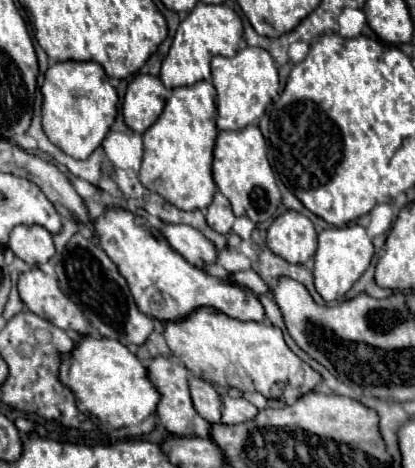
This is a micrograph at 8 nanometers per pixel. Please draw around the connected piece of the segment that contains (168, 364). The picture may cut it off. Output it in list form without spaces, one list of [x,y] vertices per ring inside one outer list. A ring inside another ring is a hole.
[[[154,357],[148,365],[148,377],[150,381],[154,383],[156,391],[160,393],[160,401],[158,401],[158,407],[156,407],[156,413],[158,413],[158,421],[172,433],[172,435],[180,435],[180,437],[192,437],[192,435],[198,435],[198,437],[208,437],[208,429],[210,429],[210,423],[204,421],[192,407],[192,399],[190,399],[190,391],[188,391],[188,381],[186,381],[186,375],[188,375],[188,369],[178,361],[178,359],[172,359],[172,357]]]

